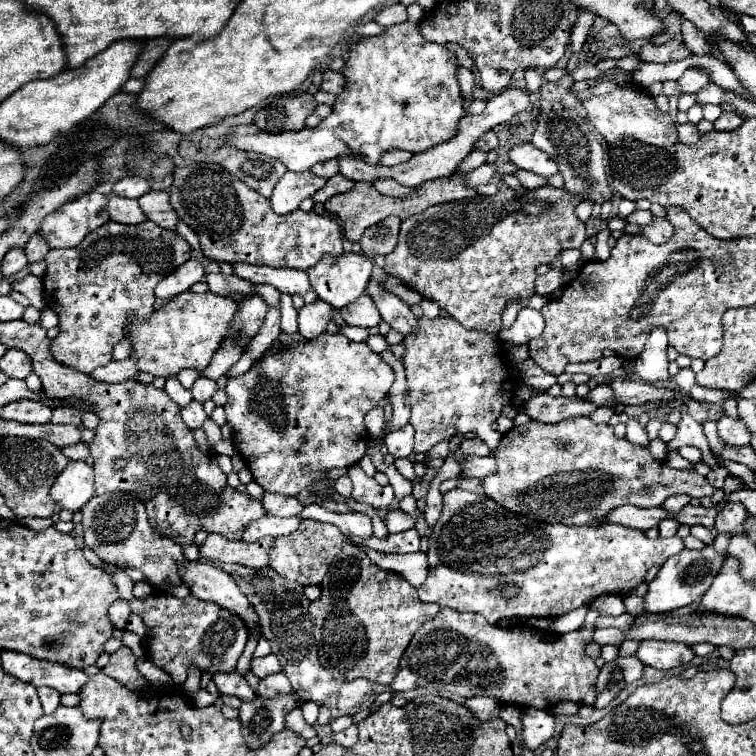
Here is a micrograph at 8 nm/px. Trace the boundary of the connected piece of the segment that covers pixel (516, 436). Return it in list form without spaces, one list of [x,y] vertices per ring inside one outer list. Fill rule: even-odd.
[[[572,417],[562,419],[558,423],[540,423],[540,421],[528,421],[526,425],[516,425],[510,429],[498,449],[494,451],[498,469],[496,473],[488,475],[484,479],[486,495],[492,497],[502,507],[510,509],[512,513],[520,513],[526,517],[534,517],[544,523],[564,523],[564,525],[600,525],[600,519],[608,515],[614,507],[620,507],[624,503],[636,505],[636,507],[660,507],[664,499],[672,495],[690,495],[696,499],[712,497],[714,487],[708,483],[708,479],[694,469],[672,469],[666,467],[664,461],[658,461],[650,455],[648,447],[640,447],[630,443],[628,439],[614,437],[614,431],[610,425],[596,425],[588,417]],[[564,443],[570,443],[570,447],[560,447]]]

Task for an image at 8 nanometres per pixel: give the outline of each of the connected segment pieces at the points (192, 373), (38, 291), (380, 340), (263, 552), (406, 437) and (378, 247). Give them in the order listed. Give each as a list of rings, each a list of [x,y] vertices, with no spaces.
[[[182,369],[182,371],[178,373],[178,381],[180,381],[182,387],[186,387],[186,389],[190,389],[192,383],[194,383],[198,377],[200,377],[200,373],[198,373],[196,369]]]
[[[26,275],[24,279],[14,281],[14,283],[12,283],[12,289],[24,293],[24,295],[30,299],[30,305],[32,305],[32,307],[36,307],[36,309],[44,309],[44,307],[46,307],[44,299],[42,299],[42,279],[40,279],[40,277]]]
[[[370,335],[370,337],[366,339],[366,343],[368,343],[368,347],[370,347],[374,353],[384,353],[384,351],[394,349],[394,345],[388,345],[388,341],[386,341],[384,335]]]
[[[210,533],[208,539],[200,545],[200,555],[206,561],[224,561],[224,563],[238,563],[252,569],[268,567],[268,555],[272,551],[274,539],[260,539],[256,543],[246,541],[232,541],[224,539],[222,535]]]
[[[406,425],[398,431],[386,433],[384,445],[386,445],[388,453],[392,453],[396,459],[408,457],[412,453],[412,447],[414,447],[414,429],[412,429],[412,425]]]
[[[388,217],[388,219],[368,227],[360,239],[362,253],[368,257],[392,253],[396,247],[398,231],[400,231],[400,219],[398,217]]]

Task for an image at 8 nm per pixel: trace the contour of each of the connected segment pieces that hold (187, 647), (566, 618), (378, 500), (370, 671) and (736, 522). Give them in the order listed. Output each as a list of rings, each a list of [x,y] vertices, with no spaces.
[[[104,565],[102,567],[108,577],[116,583],[120,597],[126,599],[132,607],[134,613],[142,615],[146,625],[148,625],[148,635],[144,637],[144,647],[146,647],[146,659],[154,661],[160,669],[164,669],[176,685],[184,683],[186,671],[192,663],[200,667],[200,671],[234,671],[238,657],[244,651],[244,645],[248,641],[248,627],[244,621],[222,609],[216,603],[206,603],[196,597],[186,597],[186,599],[176,599],[164,593],[150,595],[146,601],[140,601],[132,595],[132,579],[124,569],[118,569],[114,565]]]
[[[580,607],[578,611],[572,611],[570,615],[562,615],[558,619],[552,621],[552,629],[556,633],[568,633],[572,629],[580,629],[580,625],[584,623],[586,617],[586,607]]]
[[[354,463],[350,469],[348,469],[348,477],[352,479],[354,483],[354,491],[352,491],[352,497],[356,501],[362,501],[366,505],[372,505],[376,509],[388,509],[392,505],[392,499],[394,499],[394,491],[390,485],[386,487],[380,487],[374,479],[366,477],[366,473],[360,469],[358,463]]]
[[[346,543],[342,555],[334,557],[320,587],[322,597],[310,603],[316,647],[320,663],[342,681],[362,677],[390,685],[412,635],[440,611],[440,607],[420,601],[408,581],[374,565],[368,555],[352,543]]]
[[[732,503],[725,505],[717,514],[714,527],[718,532],[726,532],[735,530],[744,523],[746,519],[746,511],[742,503]]]

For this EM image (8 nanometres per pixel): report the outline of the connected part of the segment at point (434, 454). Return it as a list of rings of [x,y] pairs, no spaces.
[[[446,439],[440,443],[437,443],[427,452],[427,459],[425,463],[430,462],[436,458],[446,458],[449,455],[450,448],[449,448],[450,439]]]

